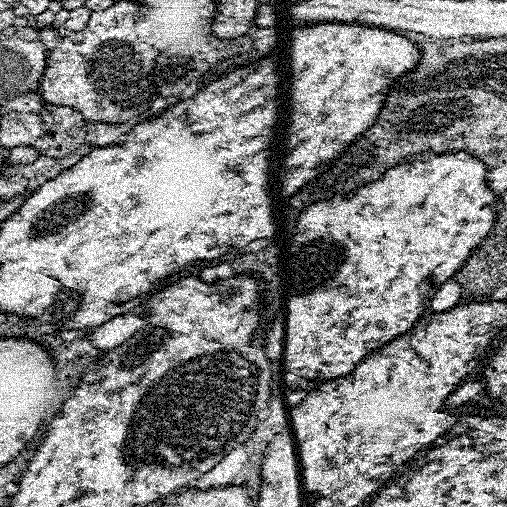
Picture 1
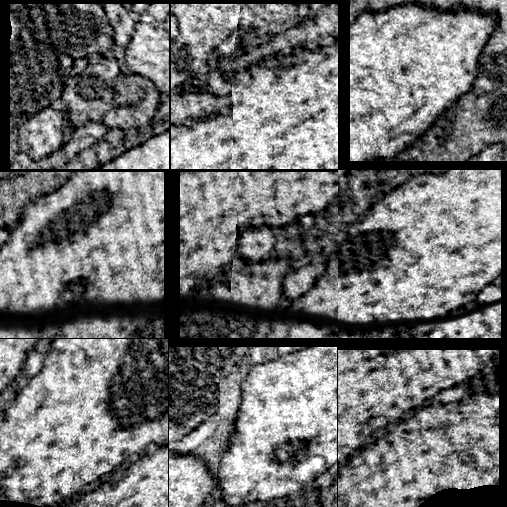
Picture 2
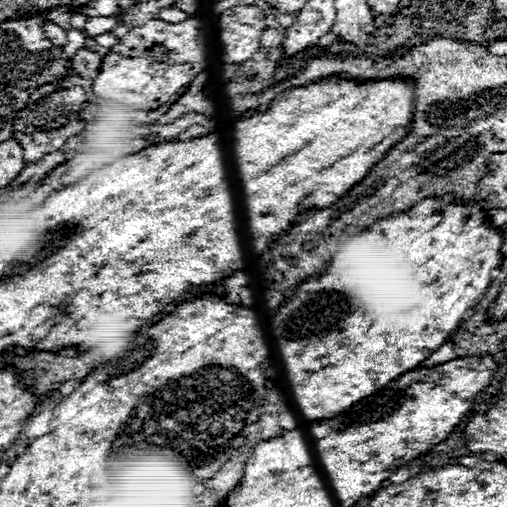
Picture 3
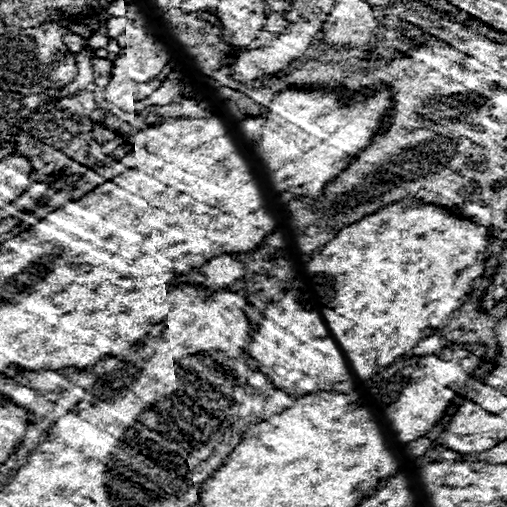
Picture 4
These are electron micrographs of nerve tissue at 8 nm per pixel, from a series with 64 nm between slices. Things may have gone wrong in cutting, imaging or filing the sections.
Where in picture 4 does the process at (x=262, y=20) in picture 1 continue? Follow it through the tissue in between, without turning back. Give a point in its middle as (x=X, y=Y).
(x=276, y=22)

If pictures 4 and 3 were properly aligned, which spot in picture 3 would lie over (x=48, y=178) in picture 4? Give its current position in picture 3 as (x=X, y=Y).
(x=40, y=164)

